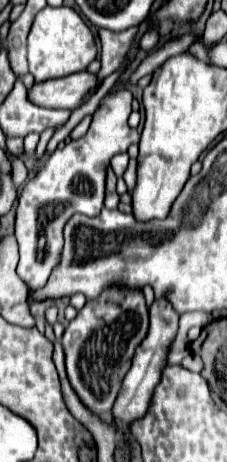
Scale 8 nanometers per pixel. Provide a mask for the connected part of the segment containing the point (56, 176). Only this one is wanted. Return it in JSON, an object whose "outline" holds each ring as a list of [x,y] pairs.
{"outline":[[[130,90],[104,96],[100,108],[92,116],[88,132],[80,140],[70,140],[62,150],[56,150],[46,162],[44,170],[30,178],[20,190],[16,210],[16,240],[20,248],[18,276],[28,284],[28,288],[44,288],[52,268],[60,264],[64,222],[68,222],[74,214],[98,216],[104,208],[104,184],[110,158],[126,152],[140,138],[138,130],[128,126],[130,104]]]}

